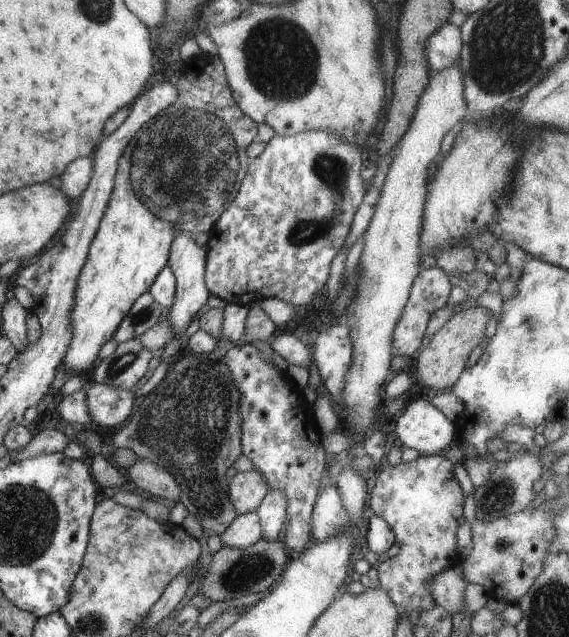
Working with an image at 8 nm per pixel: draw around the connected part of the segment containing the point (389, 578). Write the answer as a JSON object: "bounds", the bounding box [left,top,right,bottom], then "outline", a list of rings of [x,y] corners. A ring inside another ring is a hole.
{"bounds":[367,453,464,614],"outline":[[[439,453],[418,454],[409,462],[379,469],[367,503],[373,515],[388,523],[400,547],[397,554],[375,566],[379,588],[388,595],[399,614],[416,610],[422,613],[436,606],[428,591],[430,579],[461,560],[456,551],[456,529],[464,521],[464,495],[452,472],[453,465]]]}

